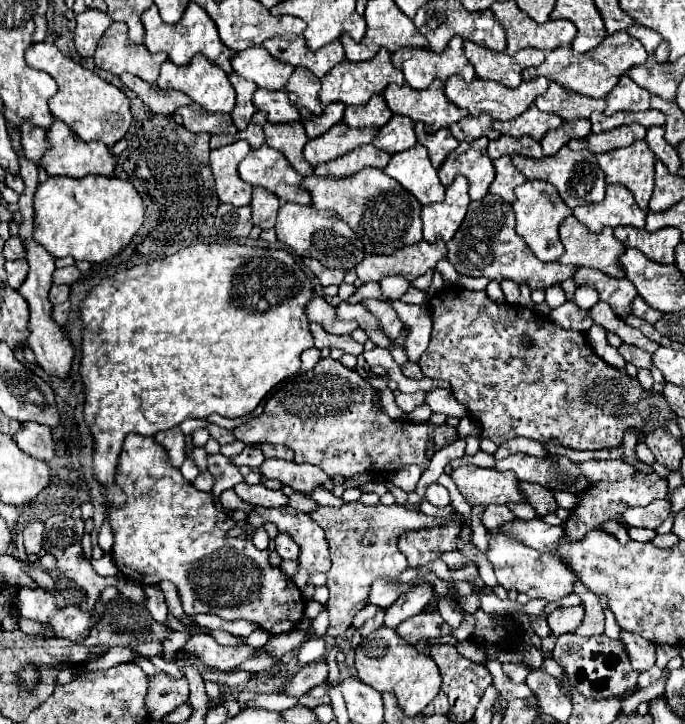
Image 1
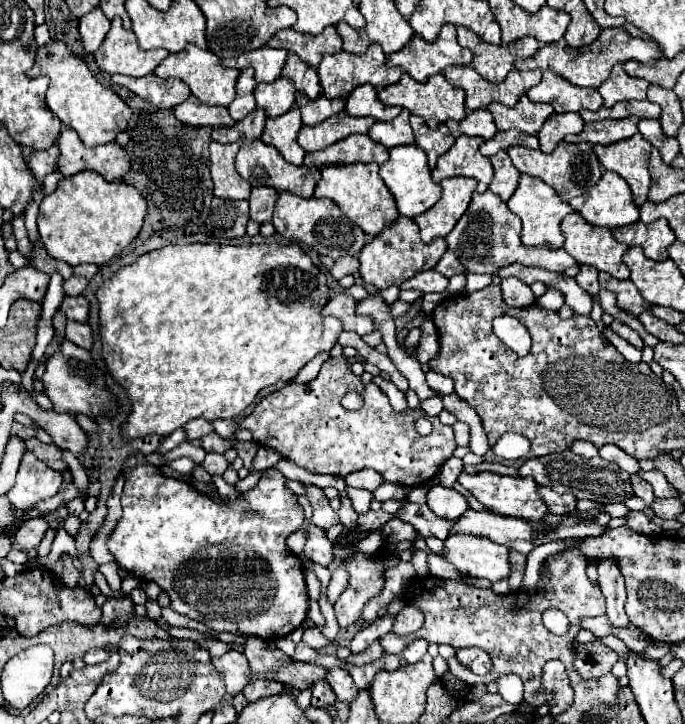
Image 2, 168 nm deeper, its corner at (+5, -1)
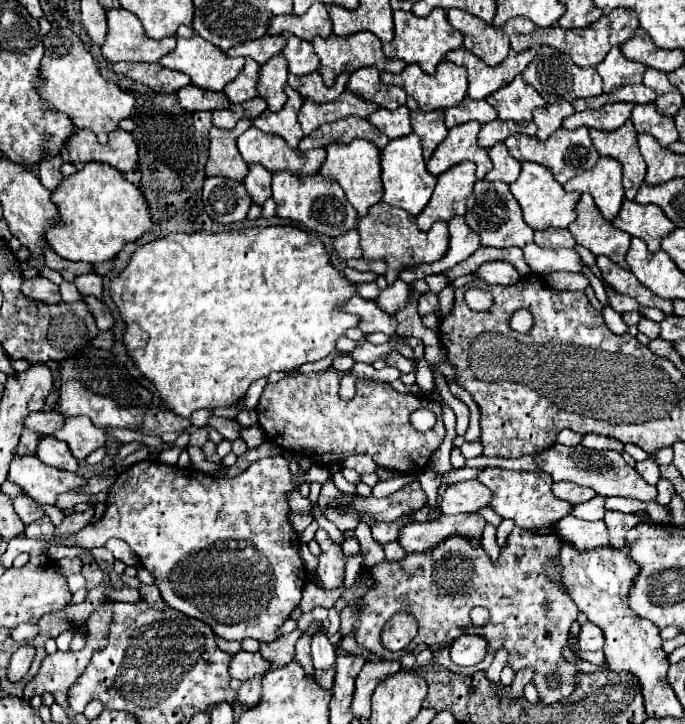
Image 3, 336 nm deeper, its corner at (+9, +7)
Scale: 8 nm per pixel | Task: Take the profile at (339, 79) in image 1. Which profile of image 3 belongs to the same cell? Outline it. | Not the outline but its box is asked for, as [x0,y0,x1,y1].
[312,32,406,86]

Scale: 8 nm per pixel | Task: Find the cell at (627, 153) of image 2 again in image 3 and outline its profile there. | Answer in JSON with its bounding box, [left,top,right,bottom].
[590,120,646,200]

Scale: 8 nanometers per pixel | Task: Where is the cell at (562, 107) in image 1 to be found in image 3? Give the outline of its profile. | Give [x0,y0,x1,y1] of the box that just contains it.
[522,48,602,102]

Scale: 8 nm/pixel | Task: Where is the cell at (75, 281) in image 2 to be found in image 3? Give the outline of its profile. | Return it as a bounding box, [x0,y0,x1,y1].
[74,274,102,298]

